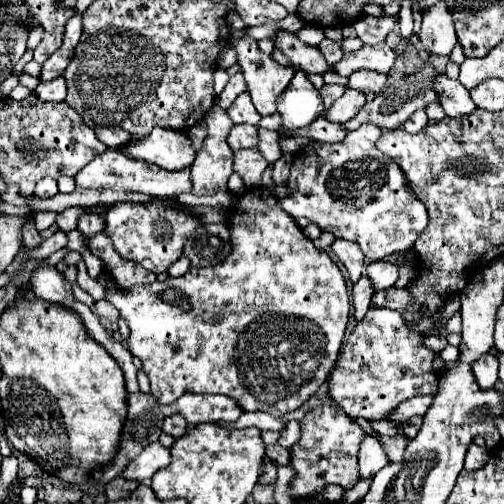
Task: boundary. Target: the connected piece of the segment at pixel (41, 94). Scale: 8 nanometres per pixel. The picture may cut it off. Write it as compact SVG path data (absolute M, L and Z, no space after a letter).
M54 78L52 82L40 82L36 88L36 96L42 100L52 100L52 102L62 102L66 100L66 82L64 78Z

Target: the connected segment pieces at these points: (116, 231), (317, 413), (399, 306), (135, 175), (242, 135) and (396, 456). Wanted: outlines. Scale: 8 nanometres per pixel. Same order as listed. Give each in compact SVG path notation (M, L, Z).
M114 204L106 214L108 234L122 258L142 264L146 270L160 274L170 268L182 256L182 246L188 234L196 230L200 222L188 212L178 212L162 204Z
M324 404L312 408L302 420L302 438L292 446L292 468L296 470L296 478L290 484L290 492L294 500L308 498L320 490L324 490L328 484L338 484L344 490L350 490L358 482L358 448L360 438L366 436L366 432L340 410L336 404Z
M398 288L384 290L384 294L374 294L372 306L392 306L394 310L404 312L410 306L410 294L404 288L402 290L398 290Z
M104 150L100 156L94 158L80 174L76 174L76 188L88 188L88 190L126 190L126 192L144 192L152 196L176 196L180 192L192 192L192 184L188 178L188 170L180 172L168 172L160 170L158 166L152 166L142 160L134 160L130 156L120 154L120 150Z
M236 124L236 126L232 126L226 142L228 142L228 146L232 150L254 148L256 146L256 126L250 126L250 124Z
M380 436L380 438L382 438L382 448L388 454L390 462L400 462L400 458L402 458L402 454L406 450L408 438L406 436L404 438L384 438L384 436Z

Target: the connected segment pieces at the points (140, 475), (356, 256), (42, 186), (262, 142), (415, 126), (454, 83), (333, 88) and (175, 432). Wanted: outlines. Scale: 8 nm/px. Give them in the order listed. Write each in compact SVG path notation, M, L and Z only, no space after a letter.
M152 442L136 460L128 464L128 468L124 470L124 478L148 482L160 468L168 466L170 462L172 462L170 450L164 448L160 442Z
M334 240L332 244L332 252L338 256L338 260L346 266L352 284L358 282L362 270L364 270L364 254L360 254L360 248L356 246L356 242L348 242L348 240Z
M42 178L38 184L36 184L36 190L34 190L34 196L40 196L40 198L52 198L58 194L58 184L54 178Z
M258 126L258 150L262 152L262 156L268 162L276 162L282 156L280 154L280 148L276 146L276 140L278 140L278 134L276 132Z
M416 110L416 114L412 114L412 118L408 122L404 122L403 127L406 132L411 134L417 134L424 130L428 118L426 118L426 112L424 110Z
M436 74L432 86L438 94L440 106L444 108L446 116L460 118L462 114L472 114L472 110L476 110L470 92L458 80L450 80L446 74Z
M324 84L324 86L320 88L322 100L324 100L324 108L328 110L330 104L332 104L334 100L338 100L338 98L344 94L344 90L346 90L346 88L342 88L342 86L338 86L338 84Z
M176 414L176 416L168 416L168 418L164 420L162 430L164 430L166 434L174 436L174 438L180 438L182 432L184 432L184 420L182 420L178 414Z

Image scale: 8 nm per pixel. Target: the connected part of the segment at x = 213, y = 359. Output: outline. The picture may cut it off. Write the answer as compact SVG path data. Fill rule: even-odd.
M246 188L244 194L234 196L228 214L232 252L222 264L190 268L180 278L128 290L108 286L106 300L128 322L128 350L142 360L152 394L162 404L172 404L186 392L220 394L236 400L242 412L282 416L314 396L332 372L350 316L348 286L330 256L316 250L312 240L298 230L294 218L282 210L272 188ZM166 288L180 288L190 298L192 310L184 312L164 304L158 294Z

